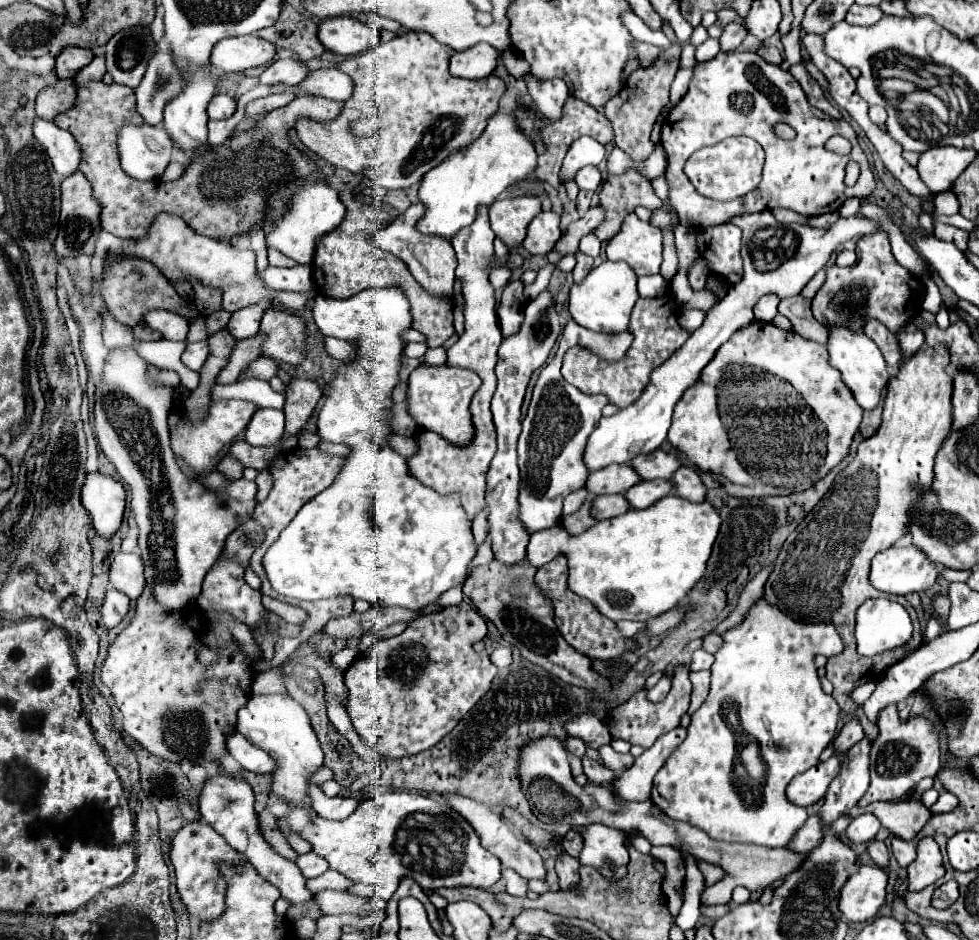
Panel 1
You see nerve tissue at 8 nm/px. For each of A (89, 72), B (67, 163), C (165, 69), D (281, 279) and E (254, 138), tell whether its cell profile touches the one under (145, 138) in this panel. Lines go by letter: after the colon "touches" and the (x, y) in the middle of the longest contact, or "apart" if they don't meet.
A: apart
B: apart
C: touches (153, 125)
D: apart
E: touches (118, 152)

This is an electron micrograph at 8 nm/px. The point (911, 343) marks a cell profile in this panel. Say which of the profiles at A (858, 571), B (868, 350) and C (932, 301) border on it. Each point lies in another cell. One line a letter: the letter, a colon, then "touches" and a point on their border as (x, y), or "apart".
A: touches (915, 352)
B: apart
C: apart

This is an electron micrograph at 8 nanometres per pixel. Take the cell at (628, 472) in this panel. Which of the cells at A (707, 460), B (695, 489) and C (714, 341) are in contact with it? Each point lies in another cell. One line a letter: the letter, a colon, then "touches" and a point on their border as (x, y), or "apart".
A: apart
B: apart
C: touches (609, 465)

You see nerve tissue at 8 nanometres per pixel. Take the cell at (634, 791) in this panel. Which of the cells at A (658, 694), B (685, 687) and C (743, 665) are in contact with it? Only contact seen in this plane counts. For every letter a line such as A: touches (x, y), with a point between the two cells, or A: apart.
A: apart
B: touches (661, 736)
C: touches (665, 761)

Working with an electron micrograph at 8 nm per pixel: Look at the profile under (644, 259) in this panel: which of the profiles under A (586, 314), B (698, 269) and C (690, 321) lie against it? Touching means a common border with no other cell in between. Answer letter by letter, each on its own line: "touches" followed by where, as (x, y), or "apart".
A: touches (627, 263)
B: apart
C: apart

